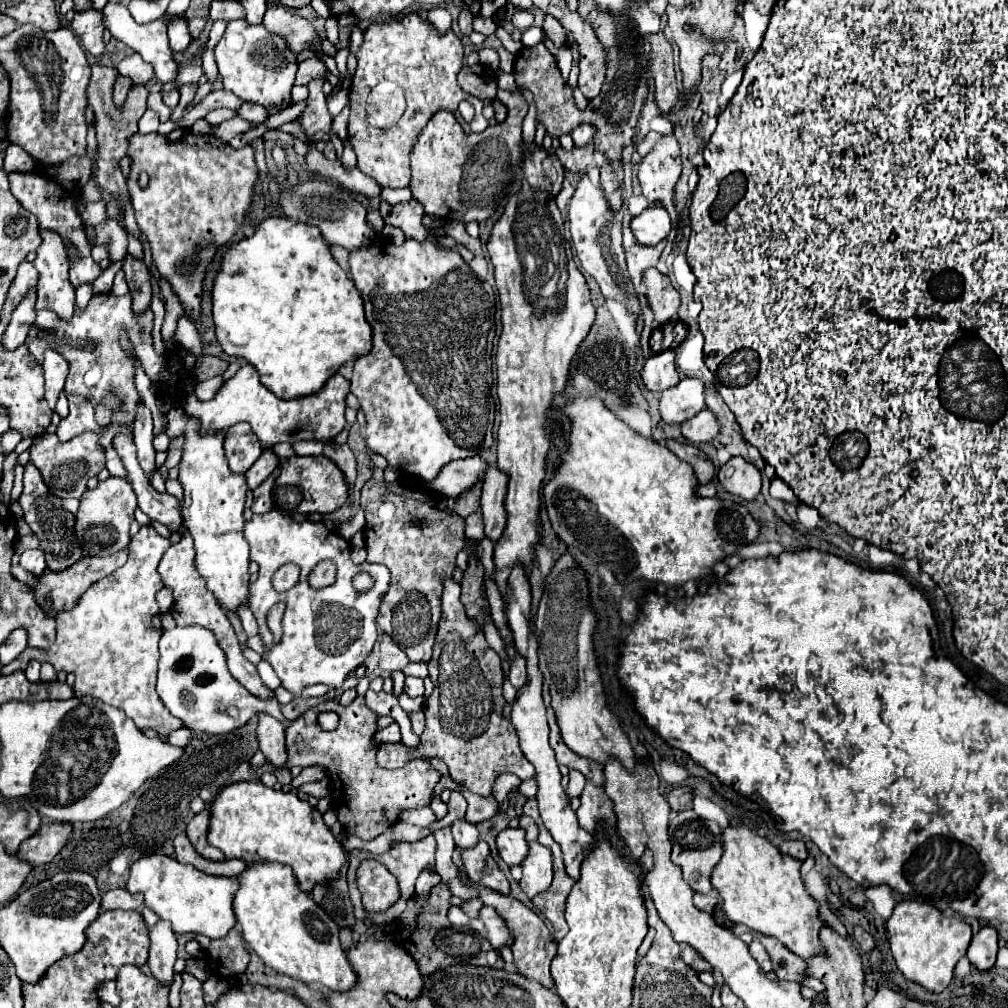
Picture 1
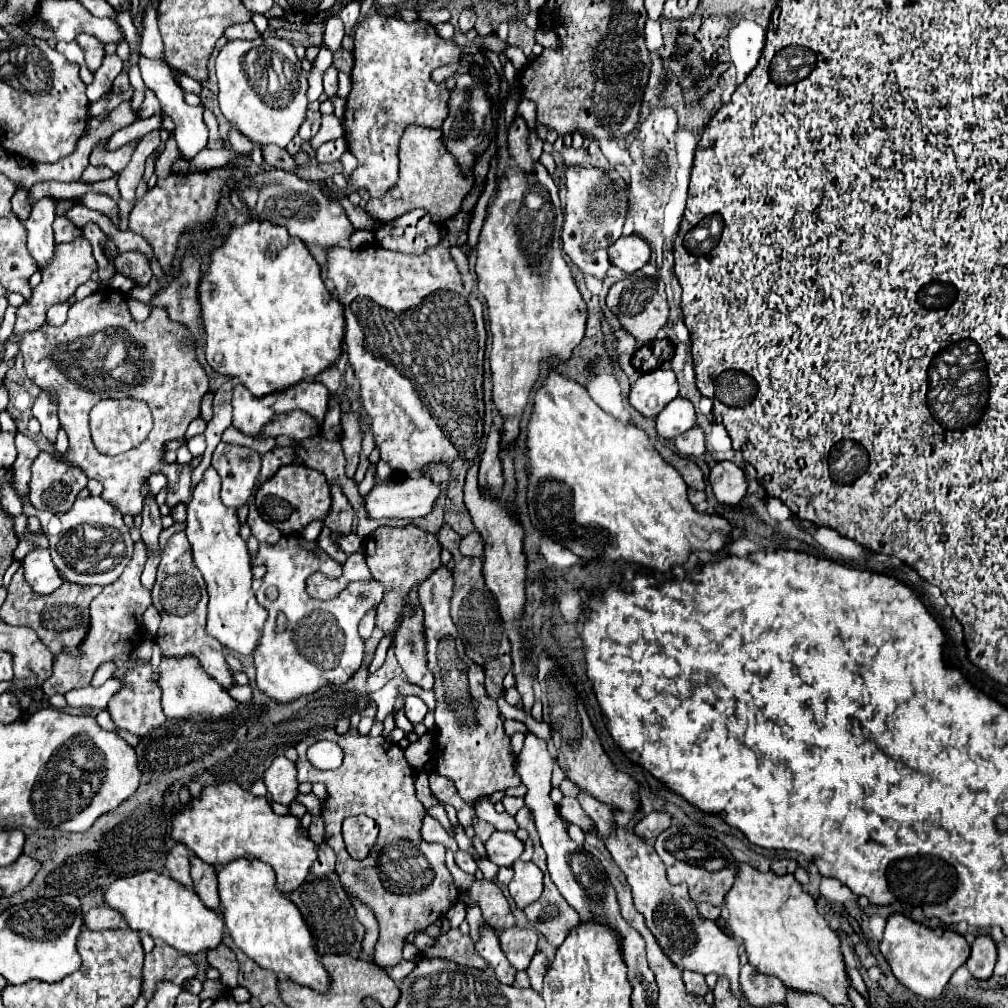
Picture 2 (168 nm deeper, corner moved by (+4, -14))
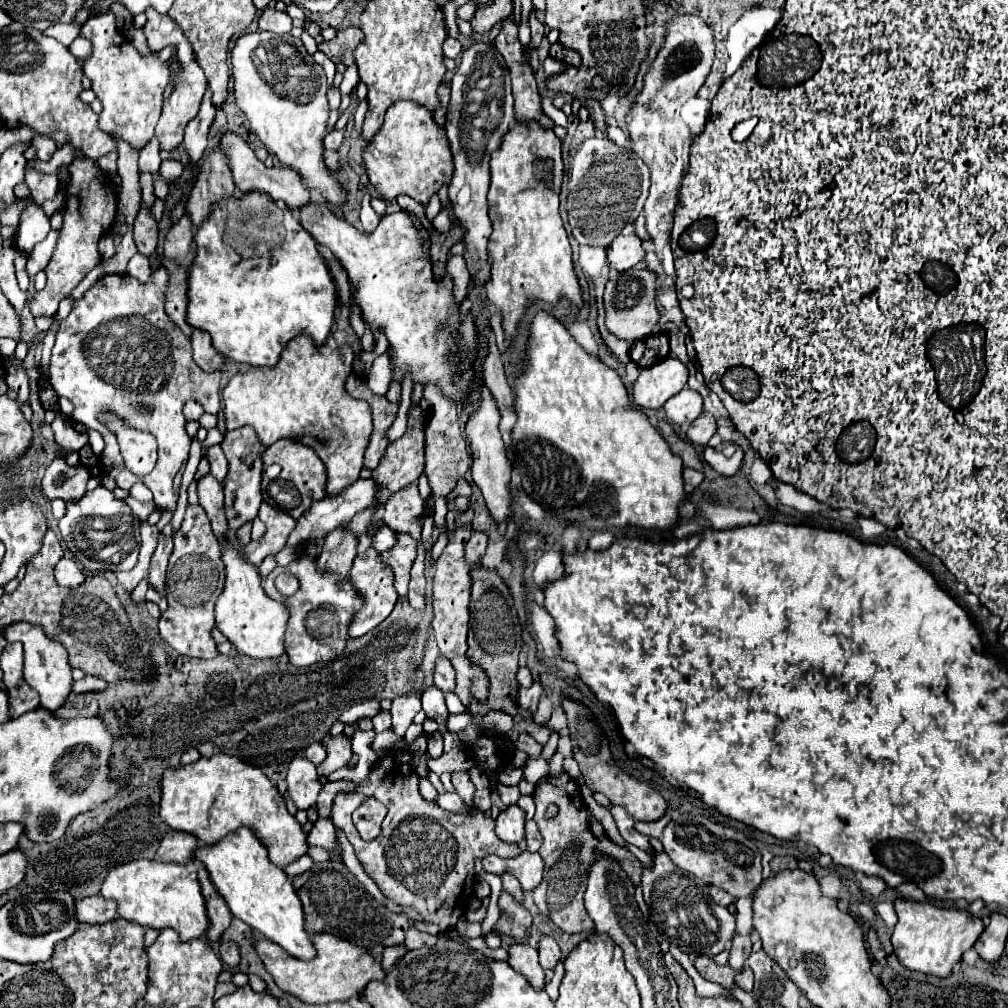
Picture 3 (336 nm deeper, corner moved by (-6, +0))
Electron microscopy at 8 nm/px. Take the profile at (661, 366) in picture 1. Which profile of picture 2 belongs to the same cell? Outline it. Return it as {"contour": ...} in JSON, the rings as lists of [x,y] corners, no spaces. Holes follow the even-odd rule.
{"contour":[[[671,369],[641,375],[629,391],[629,403],[643,417],[657,417],[663,407],[677,397],[677,377]]]}

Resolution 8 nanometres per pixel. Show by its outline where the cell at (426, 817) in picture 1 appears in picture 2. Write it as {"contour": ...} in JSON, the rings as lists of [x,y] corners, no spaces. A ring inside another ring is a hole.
{"contour":[[[425,815],[423,819],[423,827],[421,827],[421,835],[425,841],[433,841],[433,843],[443,843],[447,849],[451,849],[453,853],[457,853],[457,843],[453,837],[449,837],[449,833],[445,831],[445,827],[433,819],[431,815]]]}

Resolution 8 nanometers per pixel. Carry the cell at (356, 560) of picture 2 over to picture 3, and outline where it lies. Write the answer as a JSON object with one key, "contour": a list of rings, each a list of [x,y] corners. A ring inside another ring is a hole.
{"contour":[[[369,547],[367,551],[359,553],[353,561],[353,567],[349,571],[349,577],[357,589],[357,593],[361,597],[365,597],[365,605],[363,609],[353,617],[353,623],[351,623],[351,629],[349,629],[349,637],[361,637],[365,635],[367,631],[371,631],[373,627],[377,627],[383,619],[389,617],[389,613],[393,611],[395,607],[395,601],[397,601],[397,593],[395,593],[395,587],[393,587],[393,573],[391,569],[379,559],[379,553]]]}

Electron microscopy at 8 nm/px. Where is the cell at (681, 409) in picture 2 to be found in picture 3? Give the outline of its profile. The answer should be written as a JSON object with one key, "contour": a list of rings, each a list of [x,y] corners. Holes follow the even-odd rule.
{"contour":[[[683,389],[665,403],[665,413],[677,425],[691,423],[703,413],[703,397],[693,389]]]}

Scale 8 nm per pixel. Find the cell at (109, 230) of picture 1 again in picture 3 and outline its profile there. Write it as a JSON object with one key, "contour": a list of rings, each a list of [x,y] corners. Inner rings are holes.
{"contour":[[[83,159],[83,161],[73,161],[69,165],[69,183],[67,183],[67,209],[65,209],[65,219],[61,227],[61,235],[55,247],[55,253],[45,267],[47,275],[47,285],[43,291],[37,291],[33,301],[39,301],[43,311],[35,311],[31,307],[31,313],[35,317],[47,315],[53,317],[57,313],[57,305],[61,299],[69,297],[71,291],[77,287],[77,283],[101,261],[101,255],[97,251],[99,239],[109,231],[113,225],[115,213],[117,213],[117,195],[113,187],[107,183],[105,173],[97,167],[93,159]]]}

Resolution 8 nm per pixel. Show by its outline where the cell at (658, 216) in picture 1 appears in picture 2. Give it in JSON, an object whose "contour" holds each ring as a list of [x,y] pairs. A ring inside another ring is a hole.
{"contour":[[[629,235],[621,237],[615,245],[609,247],[609,261],[623,273],[631,275],[649,261],[649,253],[651,251],[645,239],[641,239],[639,235]]]}

